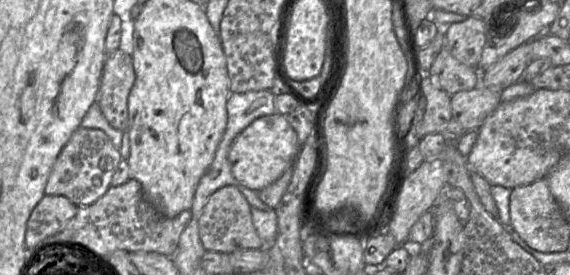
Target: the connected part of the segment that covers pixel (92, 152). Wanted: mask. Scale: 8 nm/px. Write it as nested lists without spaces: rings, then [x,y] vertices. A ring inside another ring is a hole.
[[[80,126],[60,152],[48,178],[45,193],[65,196],[78,207],[91,205],[111,186],[120,160],[120,151],[103,130]]]

